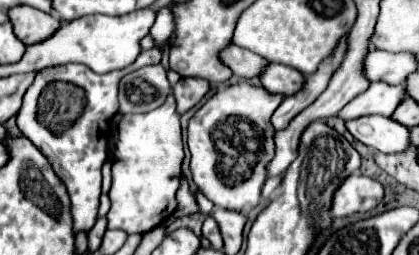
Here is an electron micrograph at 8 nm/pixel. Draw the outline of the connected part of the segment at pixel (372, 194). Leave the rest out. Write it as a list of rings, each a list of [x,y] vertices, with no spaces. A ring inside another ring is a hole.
[[[353,174],[337,190],[331,210],[335,218],[347,218],[359,212],[365,214],[377,208],[383,202],[383,196],[385,196],[385,188],[381,182]]]

